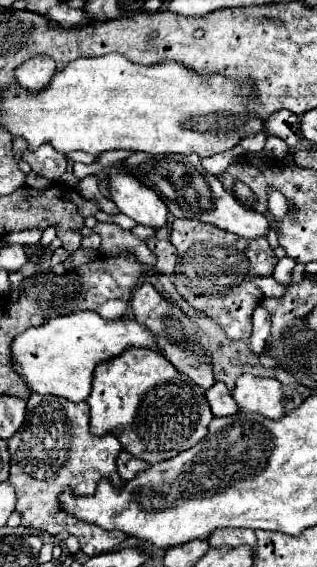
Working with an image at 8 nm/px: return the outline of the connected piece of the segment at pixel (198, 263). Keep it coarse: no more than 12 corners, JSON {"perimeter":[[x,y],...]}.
{"perimeter":[[175,218],[175,286],[233,340],[271,276],[267,238]]}

